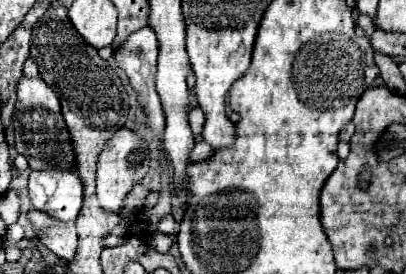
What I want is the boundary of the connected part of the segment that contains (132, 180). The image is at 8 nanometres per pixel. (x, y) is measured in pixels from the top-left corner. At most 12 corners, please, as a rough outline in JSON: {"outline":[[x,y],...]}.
{"outline":[[120,128],[98,158],[96,196],[120,214],[150,168],[150,148]]}

